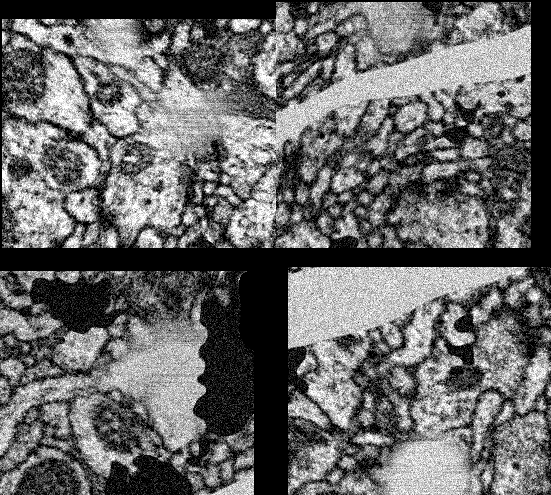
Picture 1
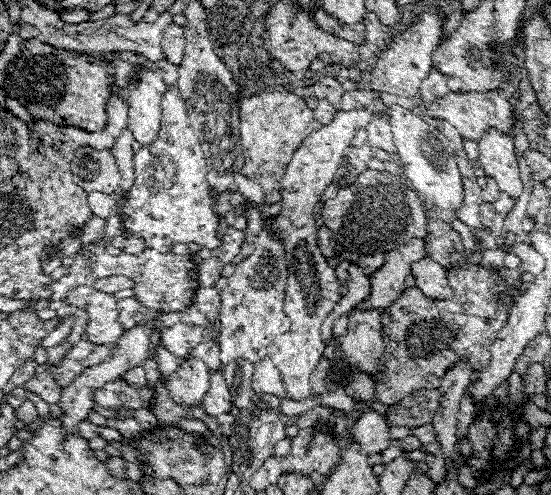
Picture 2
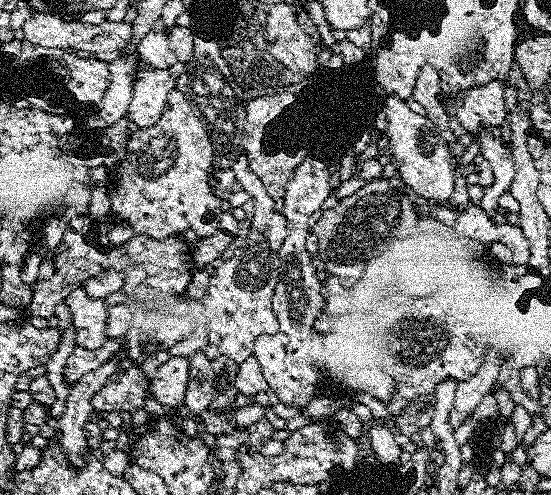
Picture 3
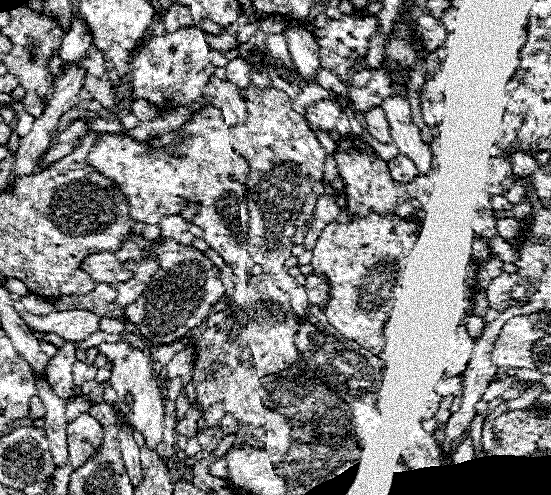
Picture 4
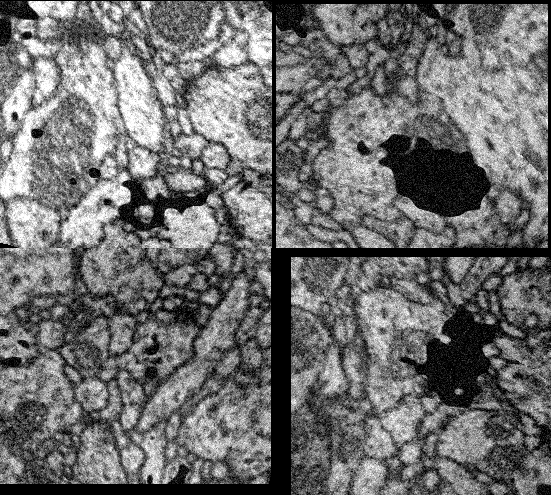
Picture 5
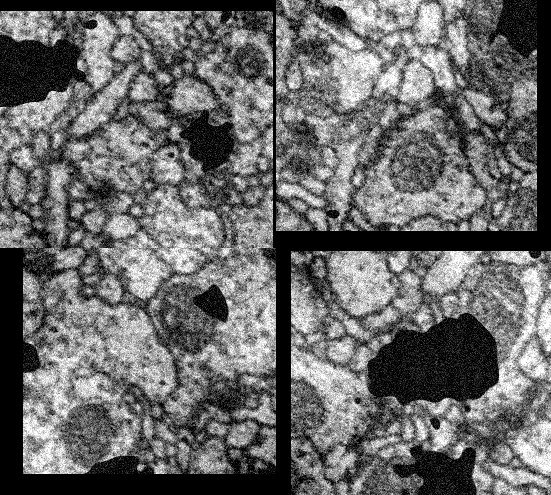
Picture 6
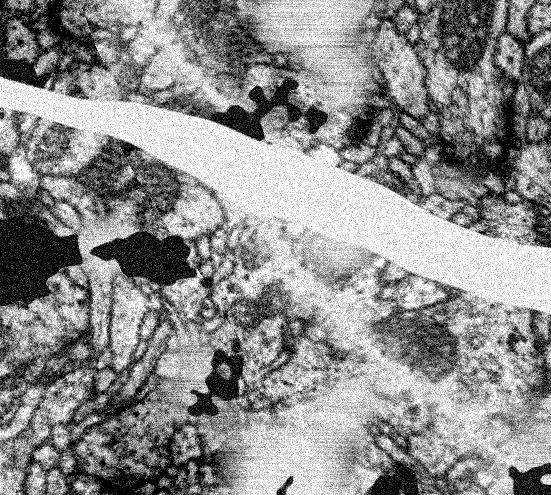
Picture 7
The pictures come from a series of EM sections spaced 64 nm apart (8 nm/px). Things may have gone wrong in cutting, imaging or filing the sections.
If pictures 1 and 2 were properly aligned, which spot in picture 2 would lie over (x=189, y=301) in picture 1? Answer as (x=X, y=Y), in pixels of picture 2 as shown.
(x=523, y=54)

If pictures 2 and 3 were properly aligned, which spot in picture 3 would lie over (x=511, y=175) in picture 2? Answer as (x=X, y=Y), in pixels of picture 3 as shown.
(x=499, y=154)

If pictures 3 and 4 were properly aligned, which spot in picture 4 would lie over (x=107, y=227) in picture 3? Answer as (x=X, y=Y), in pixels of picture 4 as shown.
(x=416, y=218)

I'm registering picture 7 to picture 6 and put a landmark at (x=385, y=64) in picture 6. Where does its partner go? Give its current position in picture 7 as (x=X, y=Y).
(x=120, y=55)

